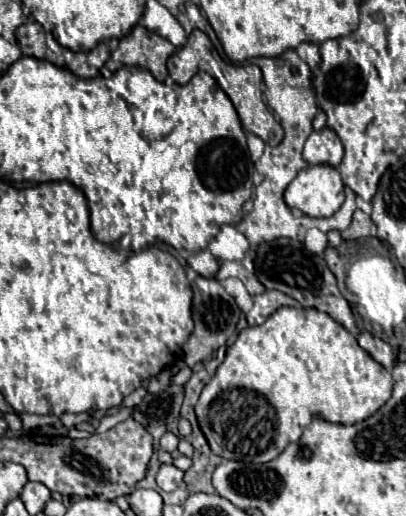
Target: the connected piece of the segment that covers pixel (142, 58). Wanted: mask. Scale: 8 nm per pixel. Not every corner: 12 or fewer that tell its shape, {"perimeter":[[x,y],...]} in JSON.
{"perimeter":[[136,25],[106,66],[148,69],[158,81],[168,77],[166,61],[176,47]]}

